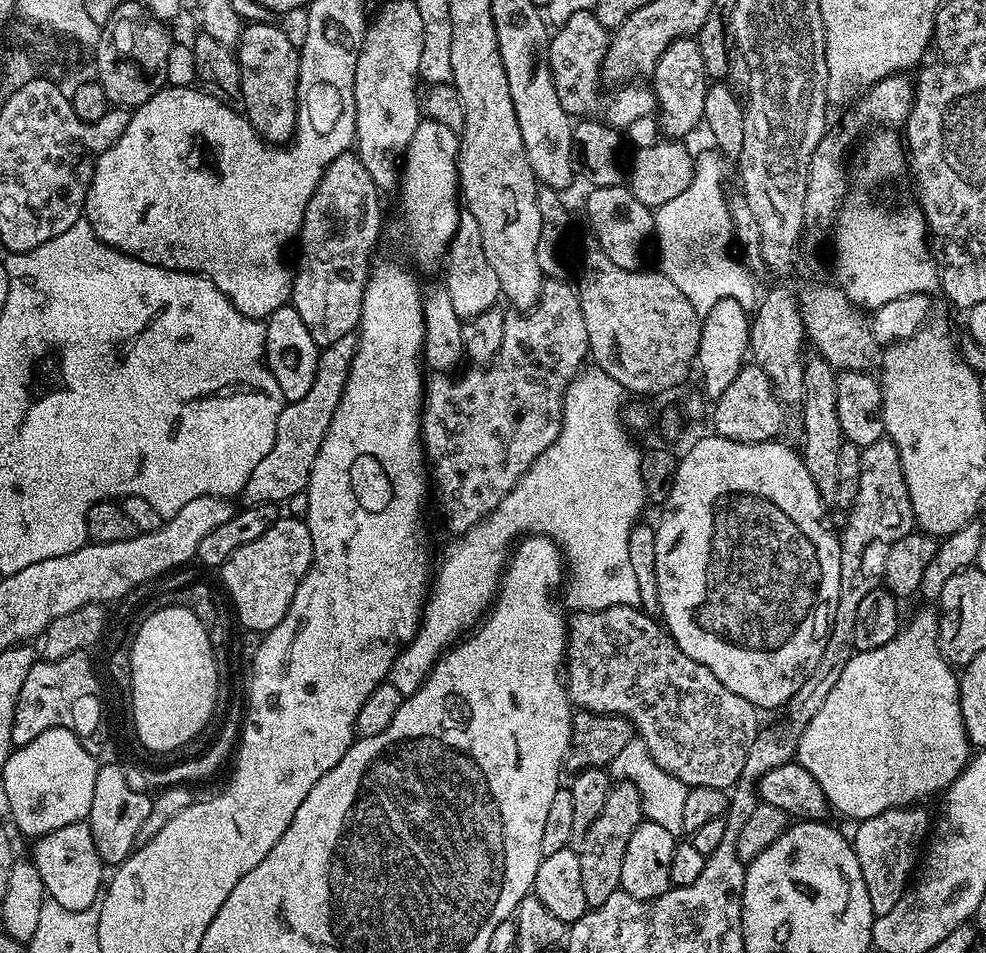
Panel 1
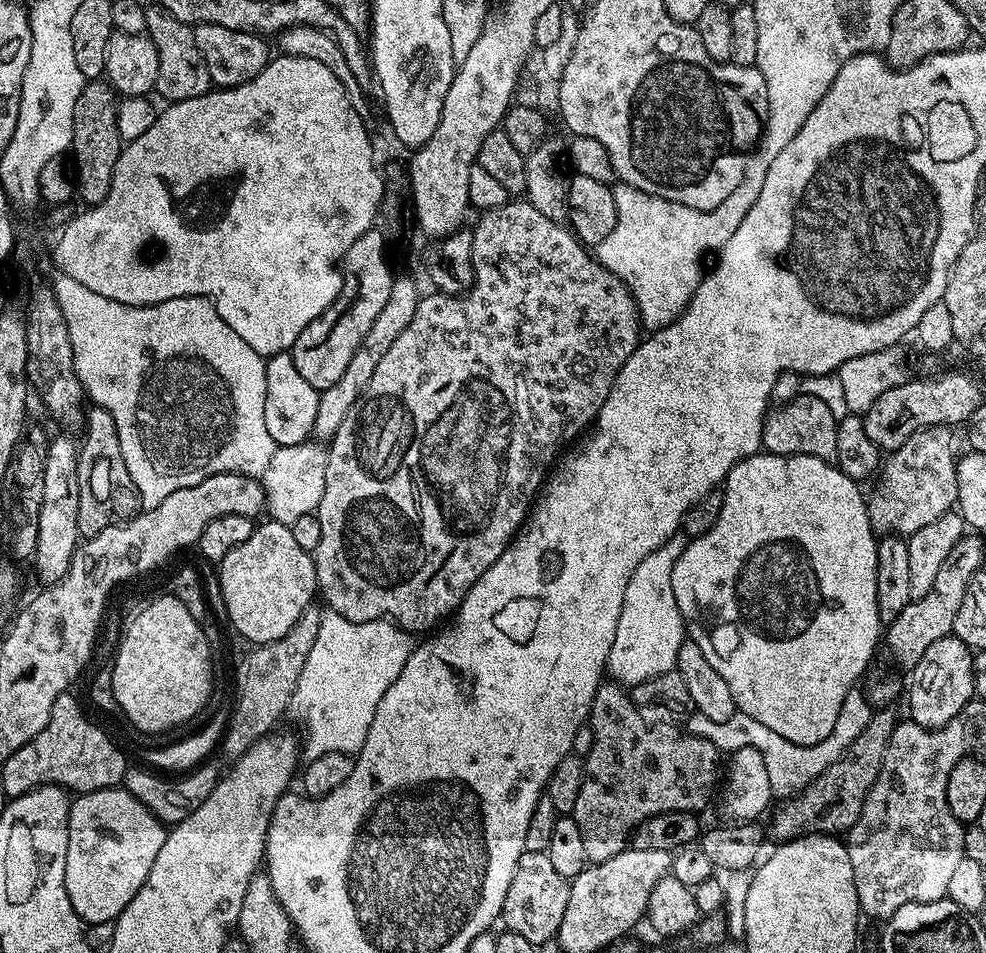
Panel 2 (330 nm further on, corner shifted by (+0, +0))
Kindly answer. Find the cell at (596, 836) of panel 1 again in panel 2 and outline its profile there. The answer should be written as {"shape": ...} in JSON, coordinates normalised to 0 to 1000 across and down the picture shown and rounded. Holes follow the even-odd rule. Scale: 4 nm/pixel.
{"shape":[[[624,716],[610,717],[600,733],[598,764],[600,760],[600,782],[596,793],[591,794],[592,820],[586,829],[586,842],[582,842],[579,856],[583,858],[590,875],[590,888],[594,892],[597,907],[610,907],[615,900],[638,889],[642,871],[655,858],[672,852],[700,852],[710,854],[718,838],[727,830],[726,805],[730,802],[732,789],[716,774],[703,772],[695,766],[680,760],[658,760],[640,729]]]}

